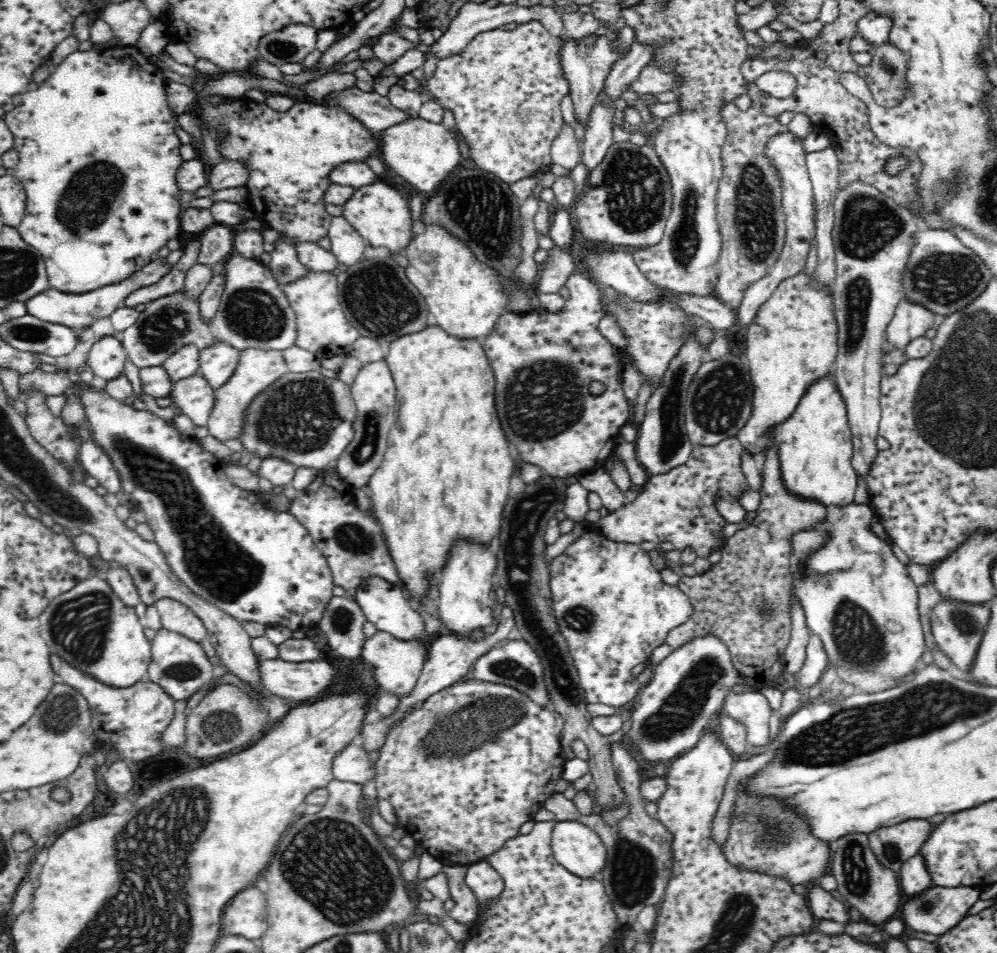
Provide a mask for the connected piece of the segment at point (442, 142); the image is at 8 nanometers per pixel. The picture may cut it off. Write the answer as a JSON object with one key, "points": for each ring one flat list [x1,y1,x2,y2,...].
{"points":[[409,117,385,128,377,136,380,137,380,157,388,170,410,182,414,188,420,188,420,192,432,192,442,180,464,163,456,140,442,123]]}

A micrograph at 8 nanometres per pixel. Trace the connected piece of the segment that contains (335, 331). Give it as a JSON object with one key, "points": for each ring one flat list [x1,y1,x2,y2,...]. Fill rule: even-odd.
{"points":[[308,272,292,282,280,285,288,299,296,320,296,340,304,350,314,353,318,359,332,358,351,349,353,342,361,337,357,328,344,315,339,301,337,276,330,272]]}

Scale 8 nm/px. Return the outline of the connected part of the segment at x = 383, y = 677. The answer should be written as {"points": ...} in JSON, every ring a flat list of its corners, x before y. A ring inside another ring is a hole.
{"points":[[377,632,365,640,361,656,374,670,373,678,378,682,380,690,404,698,415,689,428,657,428,645,428,642,404,642,390,636,390,633]]}

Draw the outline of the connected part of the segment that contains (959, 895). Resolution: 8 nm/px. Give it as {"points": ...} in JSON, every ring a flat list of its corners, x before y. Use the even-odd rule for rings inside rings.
{"points":[[933,884,927,891,904,902,903,908,900,908,900,918,906,926,918,932,943,935,964,920,966,911,979,899,980,894,977,887,944,888]]}

